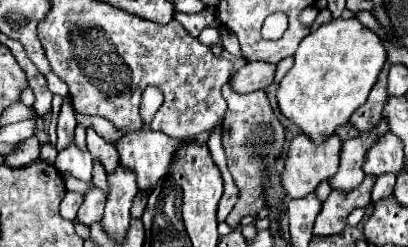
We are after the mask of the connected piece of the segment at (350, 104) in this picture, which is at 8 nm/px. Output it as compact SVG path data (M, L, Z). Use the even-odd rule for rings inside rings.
M336 18L300 42L294 66L280 82L276 94L278 106L306 136L320 144L366 102L386 58L386 46L376 32L368 30L356 18Z

